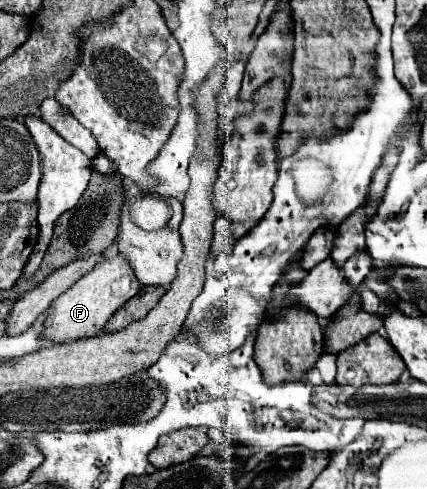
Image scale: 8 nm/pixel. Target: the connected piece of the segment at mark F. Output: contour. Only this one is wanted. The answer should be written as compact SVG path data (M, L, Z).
M116 255L114 259L102 261L90 273L80 277L66 293L52 301L50 309L46 311L44 331L40 337L52 343L70 343L94 337L102 331L106 321L138 291L140 283L136 281L136 275L132 275L132 269L128 269L124 257Z

